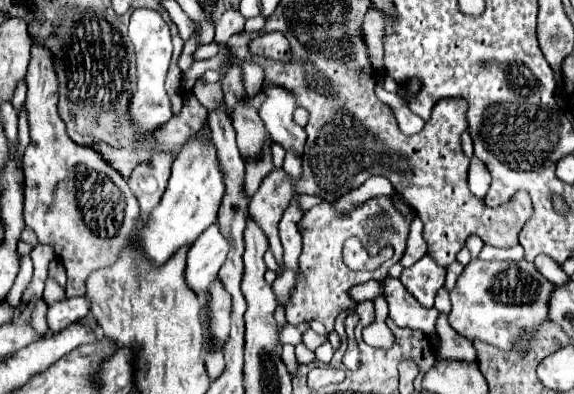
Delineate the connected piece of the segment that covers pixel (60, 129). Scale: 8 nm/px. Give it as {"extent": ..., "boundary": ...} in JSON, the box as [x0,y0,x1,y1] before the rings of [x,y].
{"extent":[24,44,140,296],"boundary":[[[38,44],[32,46],[26,84],[32,142],[24,154],[24,222],[36,232],[40,244],[50,244],[60,256],[68,272],[66,296],[84,296],[86,278],[94,270],[112,266],[126,244],[130,244],[138,226],[140,206],[126,180],[114,168],[102,162],[96,152],[76,146],[66,136],[66,126],[56,112],[58,78],[54,64],[50,52],[38,48]]]}

